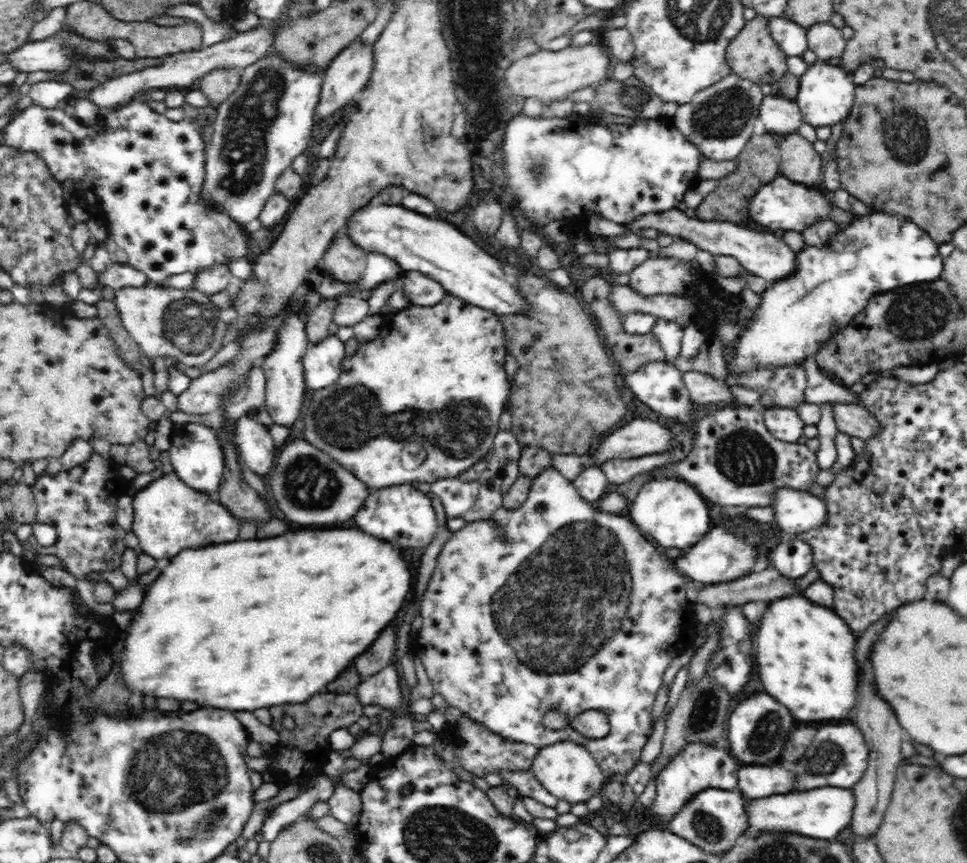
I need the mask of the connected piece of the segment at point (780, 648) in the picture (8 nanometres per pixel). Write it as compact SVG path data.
M789 595L775 599L764 618L758 622L756 638L756 658L758 658L758 676L769 695L788 708L796 720L844 720L850 710L856 706L858 694L858 662L856 662L856 640L858 636L850 634L850 627L829 607L820 606L809 598Z

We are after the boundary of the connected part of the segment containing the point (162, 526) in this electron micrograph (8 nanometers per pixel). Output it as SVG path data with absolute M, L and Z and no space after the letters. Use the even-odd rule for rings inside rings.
M174 471L163 473L160 478L137 490L132 497L134 518L131 530L139 540L138 551L155 558L157 562L162 562L160 558L174 558L174 554L190 546L210 546L210 542L234 542L242 526L222 504L212 502L208 494L200 494L193 488L188 488Z

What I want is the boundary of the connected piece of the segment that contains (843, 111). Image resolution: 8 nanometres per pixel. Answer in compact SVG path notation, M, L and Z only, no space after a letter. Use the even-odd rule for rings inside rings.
M819 60L808 66L806 74L799 78L799 93L794 100L806 123L815 129L823 126L831 128L838 123L842 124L848 118L854 104L856 88L852 74L846 73L840 66L832 66Z

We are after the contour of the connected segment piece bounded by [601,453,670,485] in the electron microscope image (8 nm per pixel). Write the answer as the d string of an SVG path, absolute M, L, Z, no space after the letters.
M669 453L643 456L640 458L610 458L601 465L610 484L621 485L627 483L632 477L649 472L656 466L663 466L670 460Z

